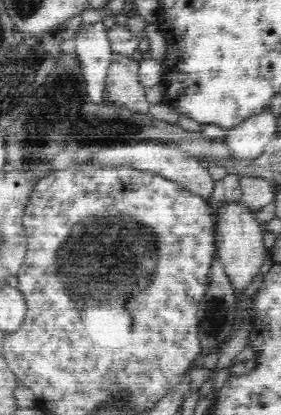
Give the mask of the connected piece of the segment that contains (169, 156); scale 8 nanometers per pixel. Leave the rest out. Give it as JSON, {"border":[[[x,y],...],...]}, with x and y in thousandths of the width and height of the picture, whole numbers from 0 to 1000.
{"border":[[[484,340],[484,347],[370,357],[363,366],[342,366],[342,371],[349,371],[349,376],[335,381],[342,390],[317,390],[313,395],[388,402],[456,398],[459,402],[534,412],[598,434],[626,436],[683,467],[712,470],[726,482],[740,482],[754,472],[765,436],[747,427],[740,407],[719,402],[712,386],[669,378],[662,371],[648,369],[619,345]]]}

